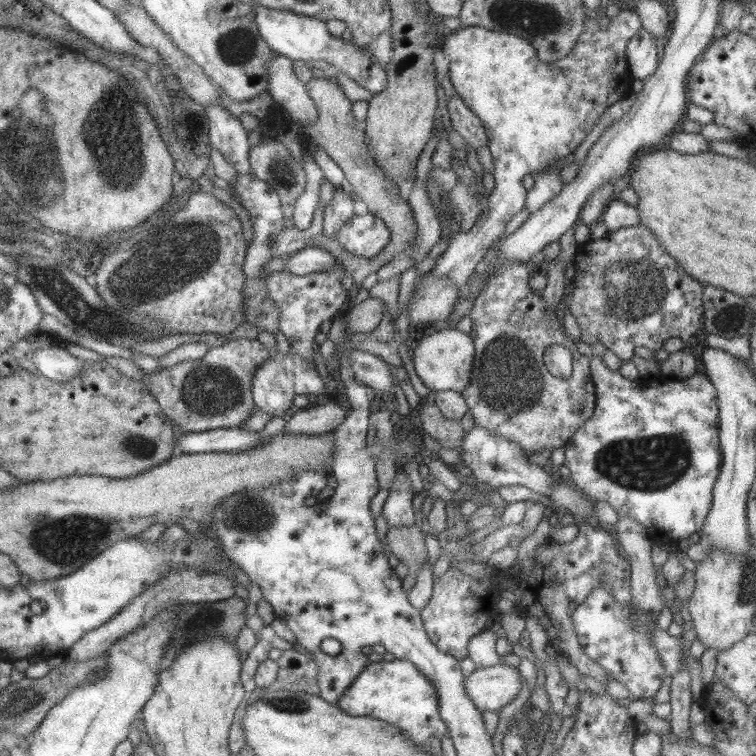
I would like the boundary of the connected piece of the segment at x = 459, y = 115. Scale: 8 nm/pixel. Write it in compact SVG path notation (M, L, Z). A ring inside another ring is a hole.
M457 93L449 97L446 104L451 120L451 130L455 130L467 145L476 150L479 146L488 143L479 118L472 110L469 110L469 107L463 103L463 99Z

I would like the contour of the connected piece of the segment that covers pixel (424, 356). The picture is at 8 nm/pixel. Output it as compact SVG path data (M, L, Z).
M450 325L429 336L419 334L416 342L411 360L417 377L427 389L461 393L469 385L474 362L474 343L469 334L463 334Z

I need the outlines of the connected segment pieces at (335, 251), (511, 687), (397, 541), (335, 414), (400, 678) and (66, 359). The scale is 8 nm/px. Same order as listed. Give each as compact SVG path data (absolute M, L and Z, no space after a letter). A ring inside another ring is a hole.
M316 77L311 78L304 85L318 113L317 121L313 125L304 127L305 135L317 148L321 147L329 155L329 158L339 166L350 184L348 190L356 199L366 204L369 213L381 218L390 232L390 239L385 248L370 259L356 258L353 254L345 251L337 239L325 237L323 233L311 237L311 246L317 246L317 248L323 248L323 250L330 252L344 267L344 272L351 276L353 287L349 291L349 295L350 298L353 298L361 288L361 281L367 274L377 272L385 262L389 262L395 256L410 255L411 245L415 240L415 232L417 232L415 218L407 201L399 195L399 189L385 177L381 167L375 165L369 148L365 146L362 138L361 124L358 124L351 114L352 102L345 98L345 94L339 86L329 79Z
M499 664L475 668L463 678L463 687L477 710L499 711L517 696L521 681L514 667Z
M415 524L389 527L385 533L388 554L394 554L399 562L407 566L407 574L402 579L402 588L405 592L413 586L419 569L427 560L423 538L424 534Z
M332 400L327 404L293 409L286 417L282 432L306 435L332 433L345 420L347 413Z
M395 658L387 662L369 662L341 694L337 707L354 717L377 718L395 726L425 752L429 750L429 738L441 740L443 736L448 736L447 725L439 716L437 693L433 685L413 663L406 660Z
M54 345L35 350L31 362L39 374L53 382L68 382L78 376L82 366L81 360Z

